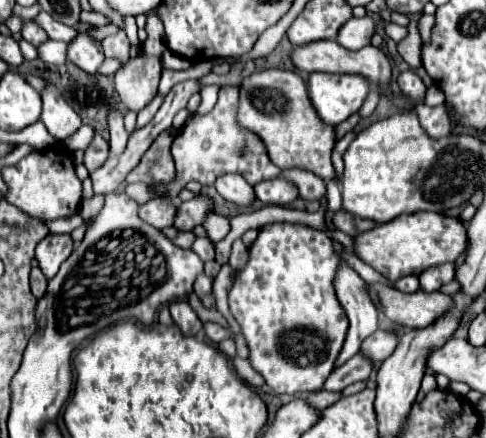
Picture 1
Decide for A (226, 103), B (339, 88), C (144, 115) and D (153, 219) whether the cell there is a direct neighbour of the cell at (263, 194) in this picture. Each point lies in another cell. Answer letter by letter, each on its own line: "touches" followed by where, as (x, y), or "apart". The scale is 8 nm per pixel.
A: touches (266, 180)
B: apart
C: apart
D: apart

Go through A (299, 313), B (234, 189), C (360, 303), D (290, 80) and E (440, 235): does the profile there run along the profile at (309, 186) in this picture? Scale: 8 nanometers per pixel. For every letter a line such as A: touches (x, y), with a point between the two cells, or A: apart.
A: apart
B: apart
C: apart
D: touches (306, 170)
E: apart

